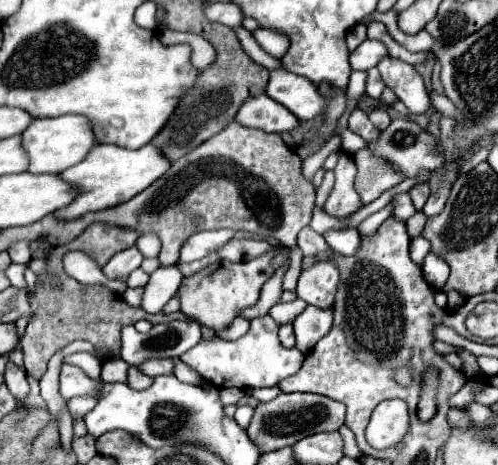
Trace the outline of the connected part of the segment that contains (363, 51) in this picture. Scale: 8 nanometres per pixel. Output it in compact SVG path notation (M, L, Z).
M363 41L355 51L349 55L349 65L353 71L367 71L379 63L381 57L387 55L387 49L379 41Z

